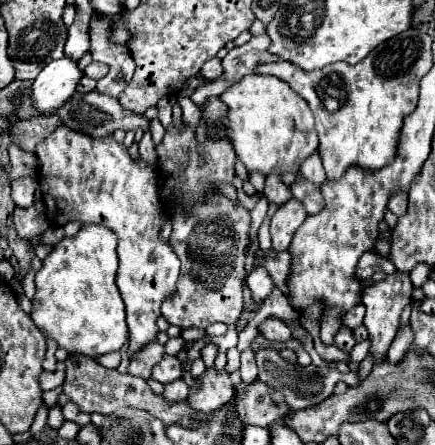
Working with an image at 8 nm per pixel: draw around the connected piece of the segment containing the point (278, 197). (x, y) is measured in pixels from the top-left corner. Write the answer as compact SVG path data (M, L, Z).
M270 173L266 177L264 195L266 195L266 199L268 199L270 205L282 205L284 201L288 201L292 197L290 189L284 185L284 181L282 181L282 177L278 173Z

